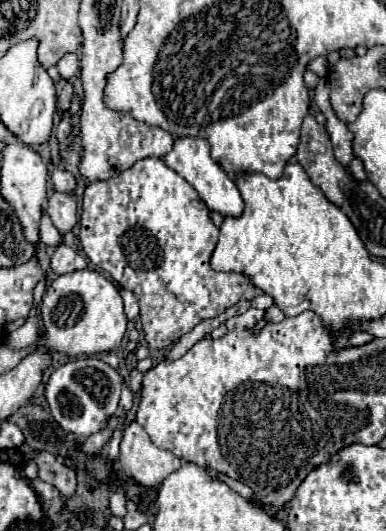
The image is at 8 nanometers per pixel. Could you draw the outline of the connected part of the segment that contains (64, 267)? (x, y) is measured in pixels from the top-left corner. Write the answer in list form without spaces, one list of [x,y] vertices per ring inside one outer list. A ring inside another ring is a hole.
[[[65,243],[57,245],[53,257],[51,257],[51,271],[55,275],[65,275],[77,269],[87,269],[87,259],[83,255],[79,255],[77,251],[73,251],[71,247],[67,247]]]

